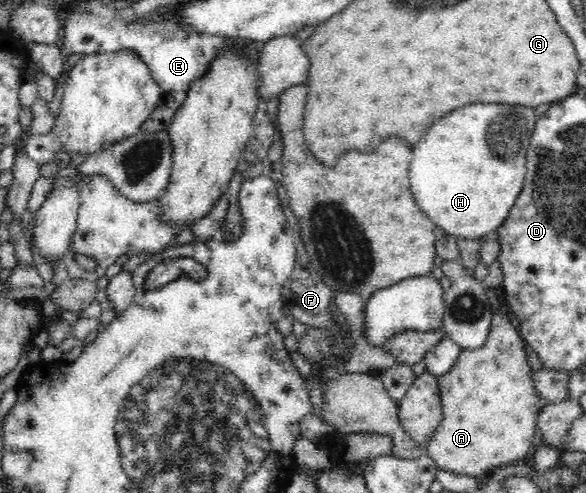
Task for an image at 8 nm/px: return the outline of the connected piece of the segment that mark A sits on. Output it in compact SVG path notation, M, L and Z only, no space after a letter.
M508 311L494 312L489 330L482 346L473 350L463 349L451 370L437 379L443 416L440 427L426 442L426 451L442 471L474 477L493 472L499 466L526 462L532 454L538 415L544 402L532 379L533 370L528 365L526 343Z

